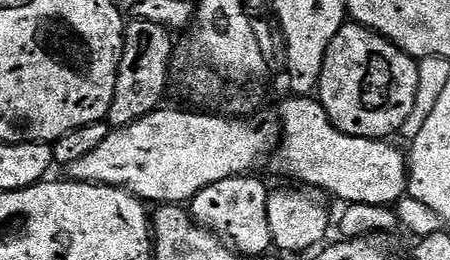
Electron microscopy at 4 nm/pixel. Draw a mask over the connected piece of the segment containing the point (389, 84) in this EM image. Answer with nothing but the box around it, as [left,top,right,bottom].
[319,24,418,139]

